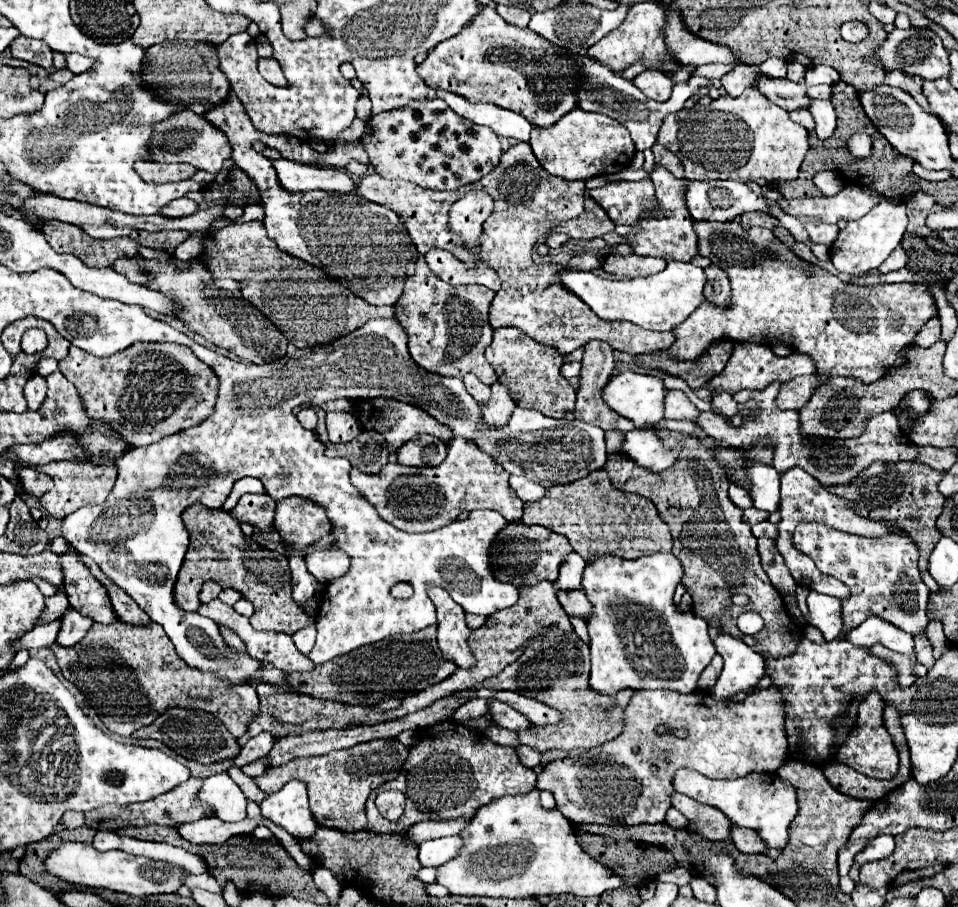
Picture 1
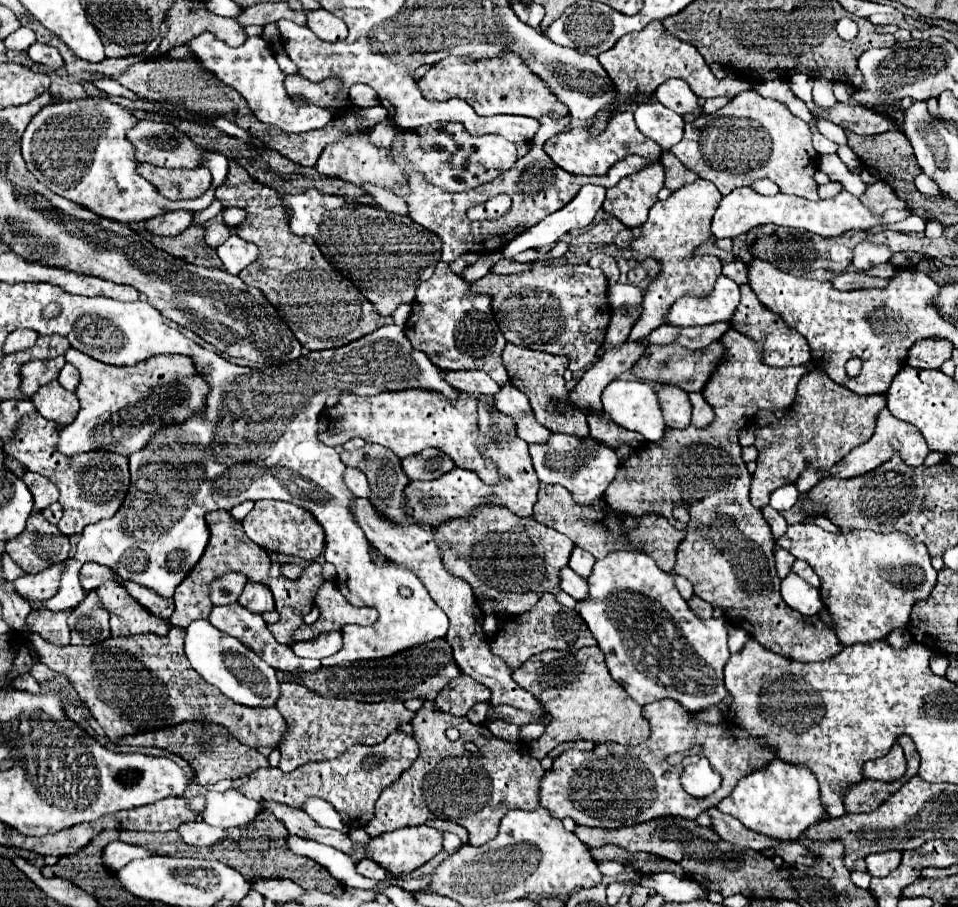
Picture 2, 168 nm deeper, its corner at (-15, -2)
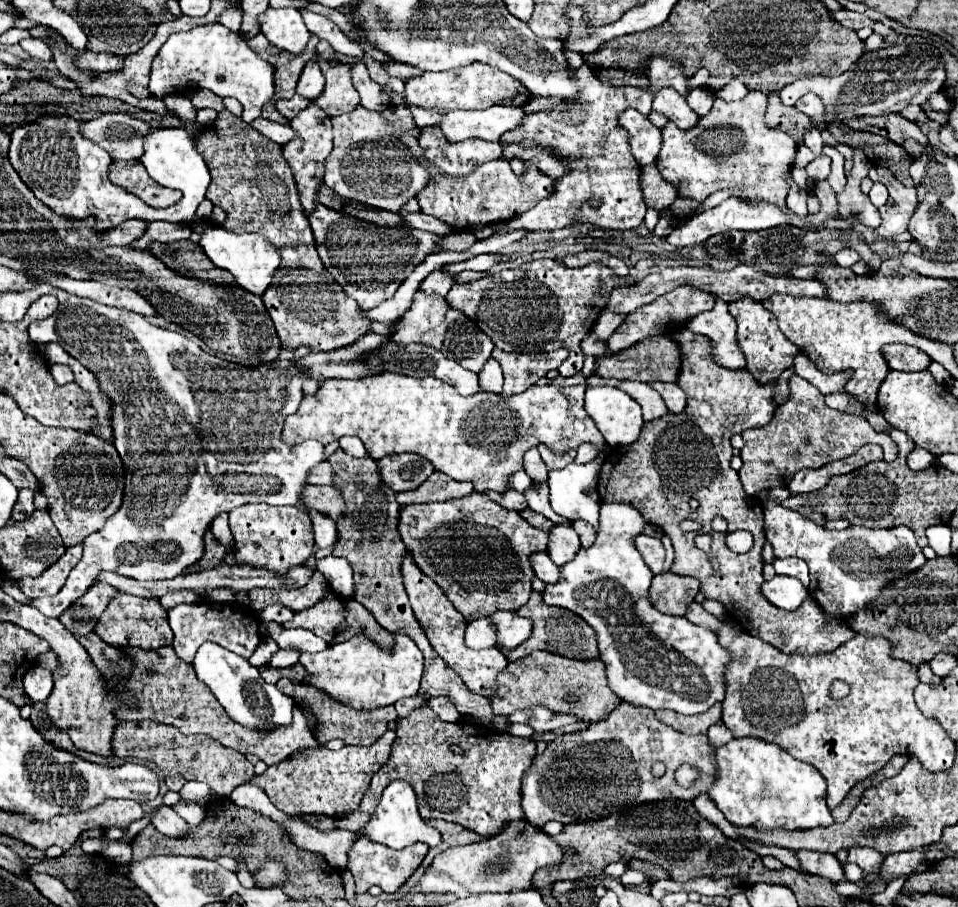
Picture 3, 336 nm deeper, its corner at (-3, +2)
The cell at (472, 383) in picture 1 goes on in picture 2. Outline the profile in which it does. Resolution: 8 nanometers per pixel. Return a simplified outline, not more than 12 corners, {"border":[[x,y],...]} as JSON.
{"border":[[441,370],[461,392],[495,396],[499,384],[481,370]]}

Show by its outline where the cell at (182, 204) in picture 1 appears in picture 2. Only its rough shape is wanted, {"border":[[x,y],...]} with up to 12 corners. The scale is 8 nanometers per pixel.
{"border":[[167,212],[147,220],[153,236],[173,236],[191,226],[191,212]]}

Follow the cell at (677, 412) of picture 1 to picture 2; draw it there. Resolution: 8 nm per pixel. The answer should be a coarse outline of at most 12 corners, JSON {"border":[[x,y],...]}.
{"border":[[655,384],[665,424],[687,428],[691,404],[687,392]]}

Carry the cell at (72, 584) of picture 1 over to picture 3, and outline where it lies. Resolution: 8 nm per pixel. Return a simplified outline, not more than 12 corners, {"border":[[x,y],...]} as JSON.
{"border":[[119,592],[95,634],[153,650],[173,640],[157,598]]}

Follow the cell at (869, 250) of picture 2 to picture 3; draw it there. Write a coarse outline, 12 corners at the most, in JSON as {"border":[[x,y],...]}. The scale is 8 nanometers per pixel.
{"border":[[841,250],[835,254],[839,266],[853,266],[861,260],[855,250]]}

